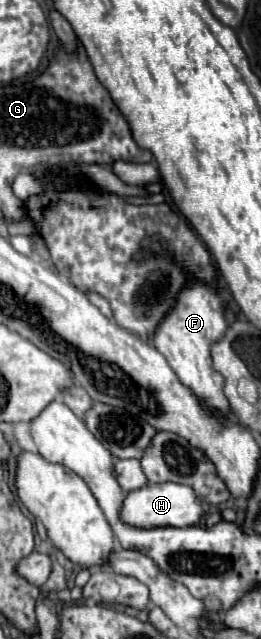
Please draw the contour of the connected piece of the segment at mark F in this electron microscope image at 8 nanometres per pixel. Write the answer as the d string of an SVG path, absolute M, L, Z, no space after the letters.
M188 282L188 286L178 296L176 308L164 318L156 336L152 338L154 348L168 360L178 380L200 400L200 406L224 418L228 418L232 410L228 398L224 396L224 376L212 366L210 348L222 340L226 328L228 324L224 320L220 296L200 282Z

